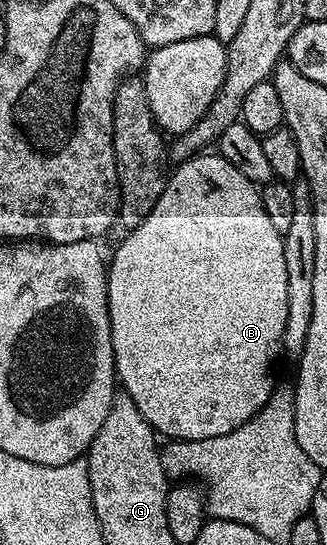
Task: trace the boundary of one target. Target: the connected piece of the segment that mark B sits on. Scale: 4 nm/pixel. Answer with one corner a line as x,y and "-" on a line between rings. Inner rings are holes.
197,153
190,159
183,160
176,172
167,176
162,197
150,209
150,217
138,225
138,229
127,232
124,240
110,255
107,264
108,273
108,316
112,330
112,348
119,386
123,394
128,395
134,405
138,405
138,413
146,417
152,430
169,440
205,439
219,437
230,433
239,426
246,425
267,405
272,395
272,366
276,358
281,358
284,346
284,330
286,329
286,257
284,256
284,236
274,229
270,216
262,205
257,184
250,182
230,161
226,161
218,153

